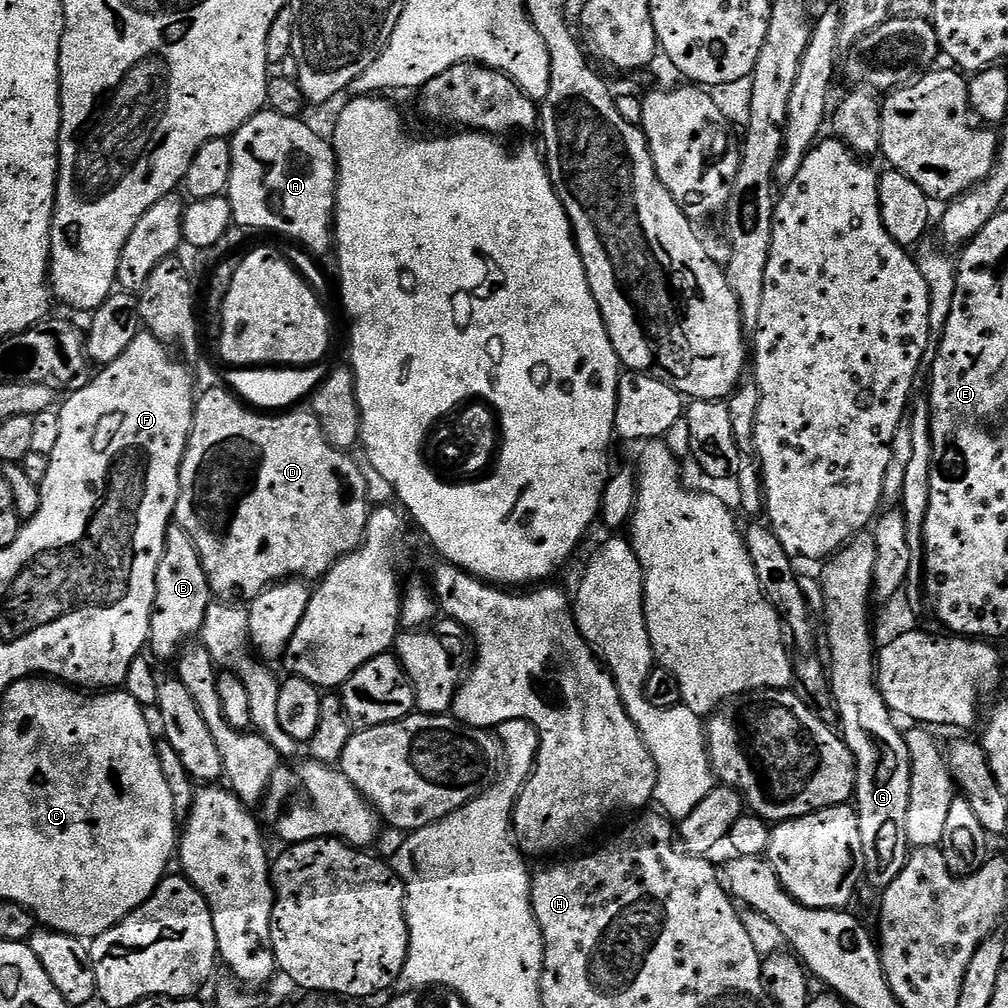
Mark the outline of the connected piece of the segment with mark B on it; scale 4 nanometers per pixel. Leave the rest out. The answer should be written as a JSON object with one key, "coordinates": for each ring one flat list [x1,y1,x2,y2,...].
{"coordinates":[[175,522,168,525,166,542,164,543,164,557,158,566,156,575,156,601,152,607,152,621,150,622,150,652,157,661,179,657,185,644,189,643,199,633,206,618,208,605,213,603,212,588,208,585,206,570,202,570,202,562,190,534,182,530,182,526]]}

